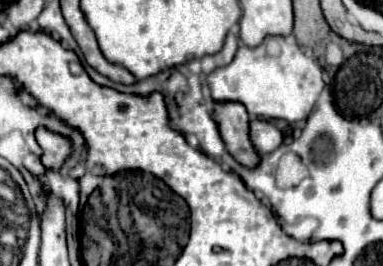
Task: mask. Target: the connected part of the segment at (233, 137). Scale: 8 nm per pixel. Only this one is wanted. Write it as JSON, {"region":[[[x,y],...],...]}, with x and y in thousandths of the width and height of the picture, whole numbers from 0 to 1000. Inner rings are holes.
{"region":[[[564,387],[564,462],[574,470],[574,515],[590,568],[648,635],[679,613],[679,583],[648,515],[648,425],[632,387]]]}

